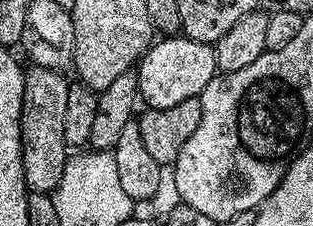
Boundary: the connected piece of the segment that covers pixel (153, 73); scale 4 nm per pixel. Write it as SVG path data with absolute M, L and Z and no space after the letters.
M168 35L149 45L147 53L138 62L138 97L150 109L174 107L174 103L182 103L182 99L199 97L217 73L212 45L183 35Z

